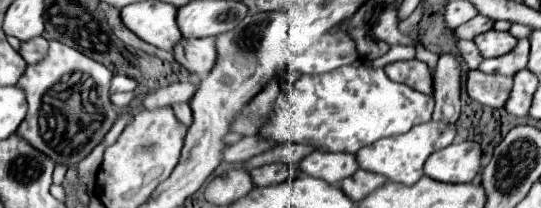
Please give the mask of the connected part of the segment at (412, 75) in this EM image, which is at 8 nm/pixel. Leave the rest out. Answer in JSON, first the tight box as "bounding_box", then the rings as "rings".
{"bounding_box":[384,60,434,96],"rings":[[[402,60],[402,62],[392,62],[384,68],[388,78],[394,82],[408,84],[410,88],[432,96],[434,86],[432,86],[432,72],[426,62],[420,60]]]}

